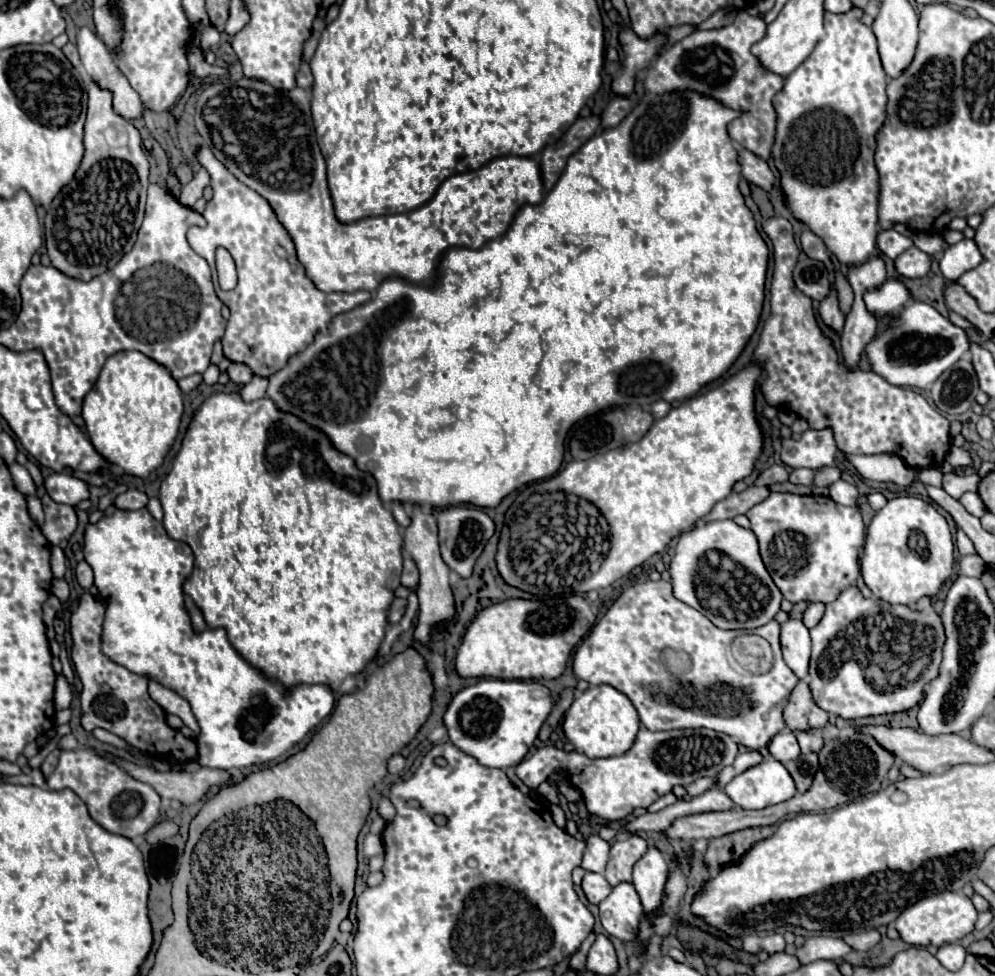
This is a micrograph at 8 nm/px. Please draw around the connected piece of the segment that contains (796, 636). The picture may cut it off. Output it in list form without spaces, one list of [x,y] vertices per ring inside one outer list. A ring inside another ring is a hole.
[[[787,620],[781,626],[781,646],[787,666],[799,678],[807,678],[811,658],[811,638],[807,626],[801,620]]]

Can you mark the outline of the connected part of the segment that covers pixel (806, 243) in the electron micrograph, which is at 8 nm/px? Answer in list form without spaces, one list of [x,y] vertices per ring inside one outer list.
[[[805,230],[805,232],[801,234],[801,248],[805,250],[805,254],[807,254],[809,258],[815,258],[815,260],[825,262],[827,268],[829,268],[829,272],[831,272],[831,280],[833,280],[833,266],[831,266],[831,260],[829,260],[829,254],[827,254],[827,248],[825,248],[823,240],[821,240],[819,236],[815,236],[813,232]]]

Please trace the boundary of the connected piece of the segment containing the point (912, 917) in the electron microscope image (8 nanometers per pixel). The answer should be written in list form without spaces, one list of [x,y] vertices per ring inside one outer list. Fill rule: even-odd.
[[[941,892],[935,896],[927,896],[919,902],[915,902],[911,908],[905,908],[901,916],[895,922],[895,928],[899,930],[899,936],[907,944],[915,946],[943,946],[961,940],[963,936],[971,934],[977,922],[977,910],[963,892]]]

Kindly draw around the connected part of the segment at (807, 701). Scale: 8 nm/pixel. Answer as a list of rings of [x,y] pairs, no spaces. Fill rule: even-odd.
[[[801,680],[791,692],[789,704],[785,708],[785,722],[791,732],[823,730],[829,724],[829,712],[823,712],[811,696],[811,686]]]

